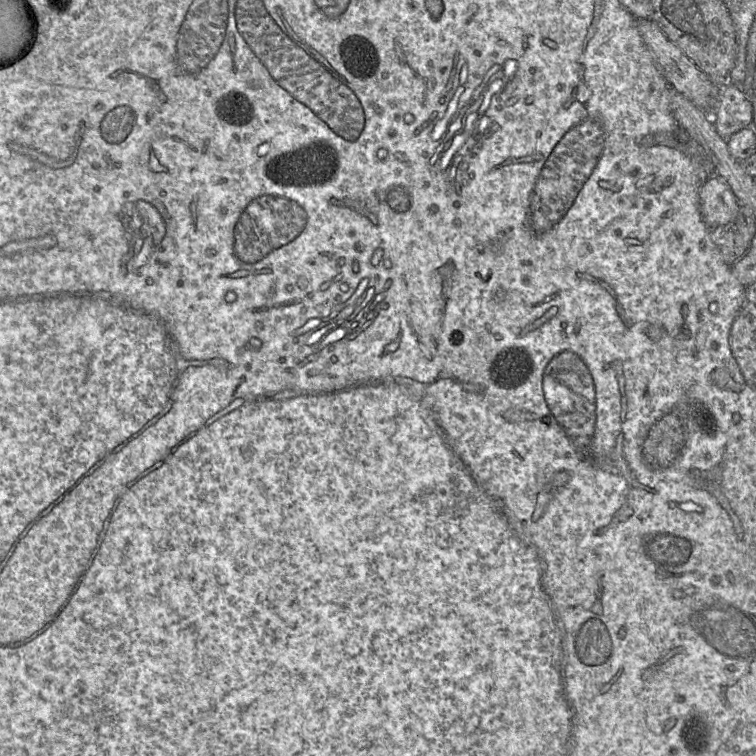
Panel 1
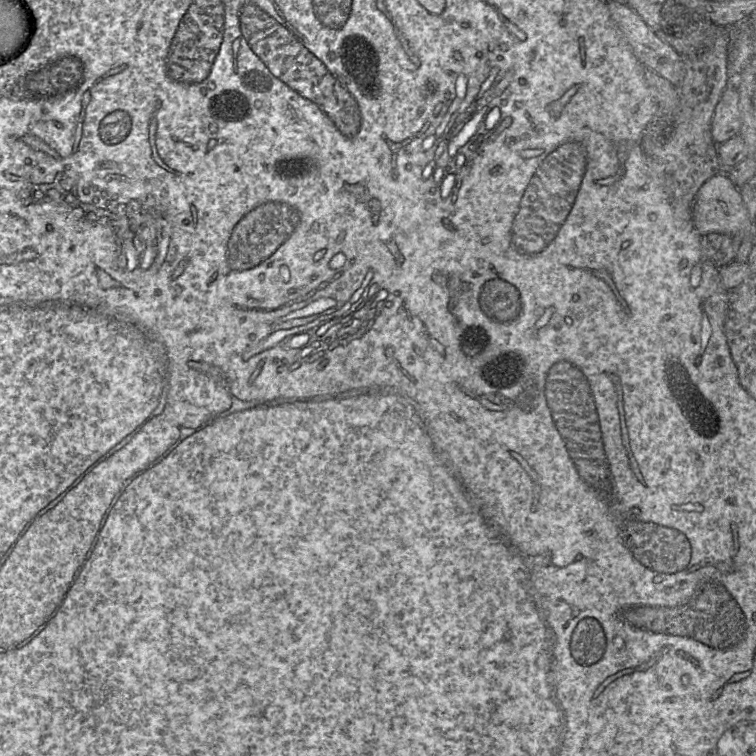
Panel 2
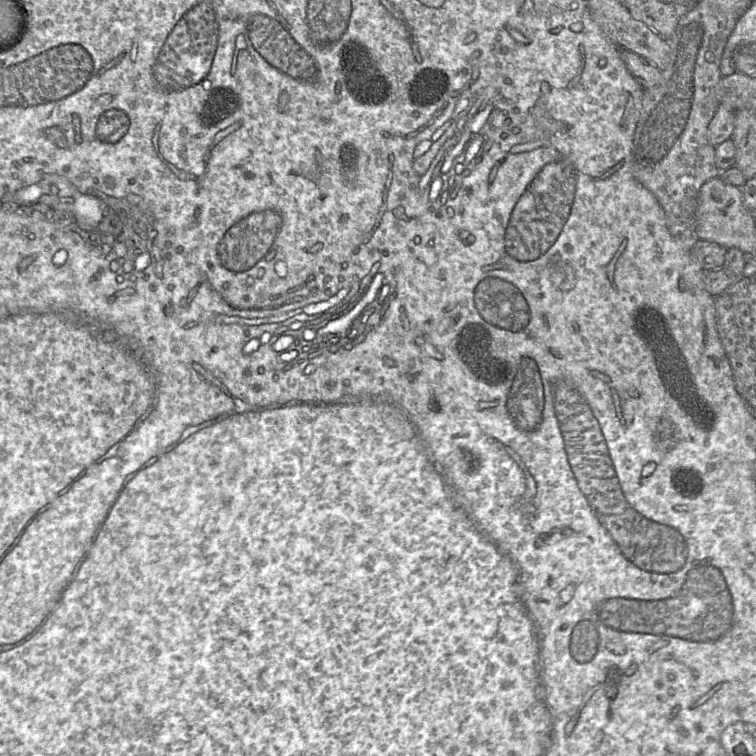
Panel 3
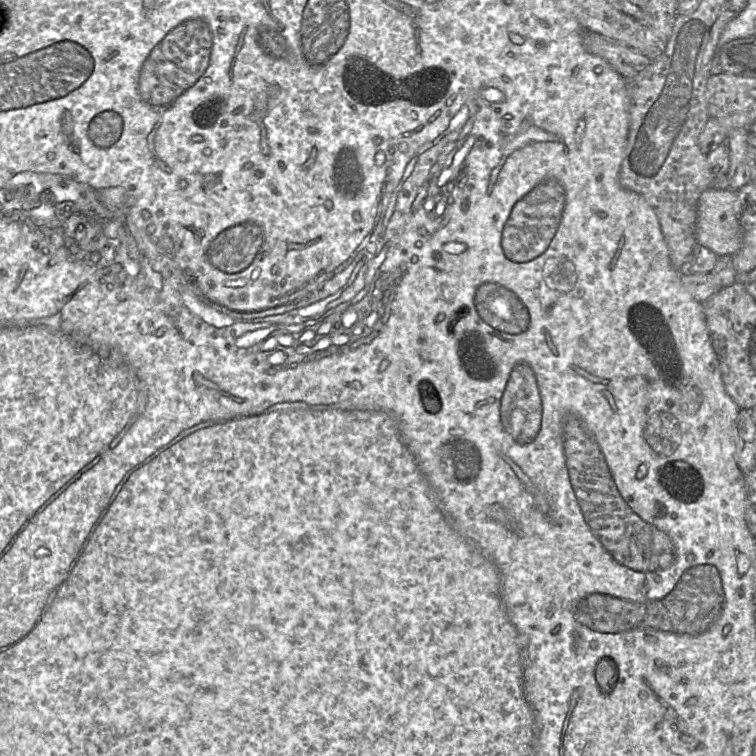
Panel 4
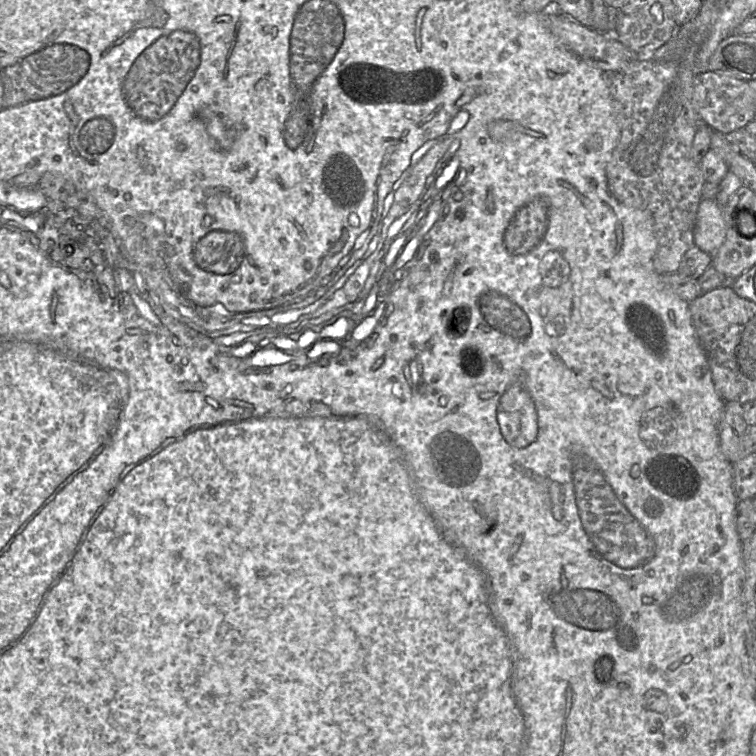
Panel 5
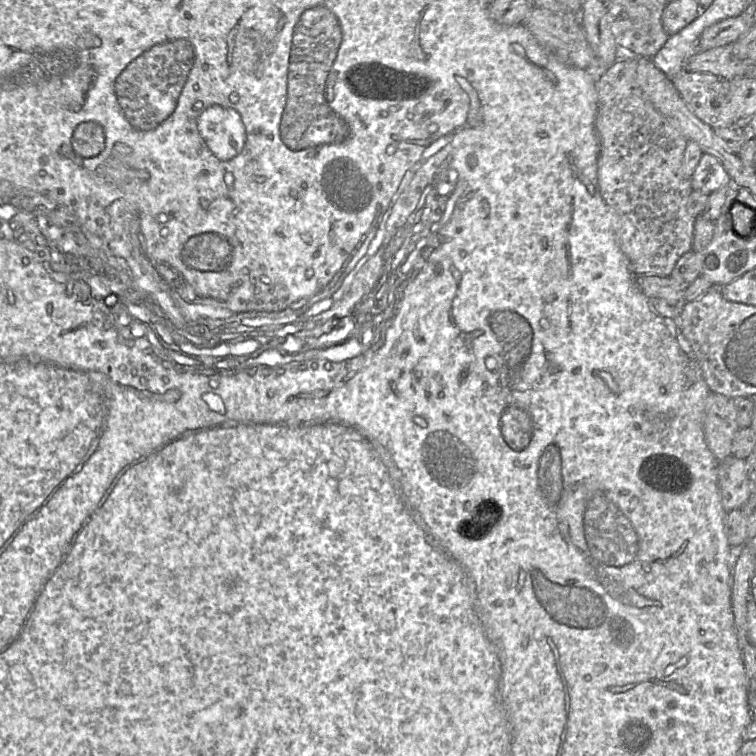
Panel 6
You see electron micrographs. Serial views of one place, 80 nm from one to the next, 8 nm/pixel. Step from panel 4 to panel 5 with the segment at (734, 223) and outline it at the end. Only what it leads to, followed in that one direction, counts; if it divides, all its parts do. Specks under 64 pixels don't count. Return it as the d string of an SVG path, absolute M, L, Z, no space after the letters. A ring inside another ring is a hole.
M702 199L698 206L694 228L694 244L713 256L723 244L725 236L723 208L715 199Z

